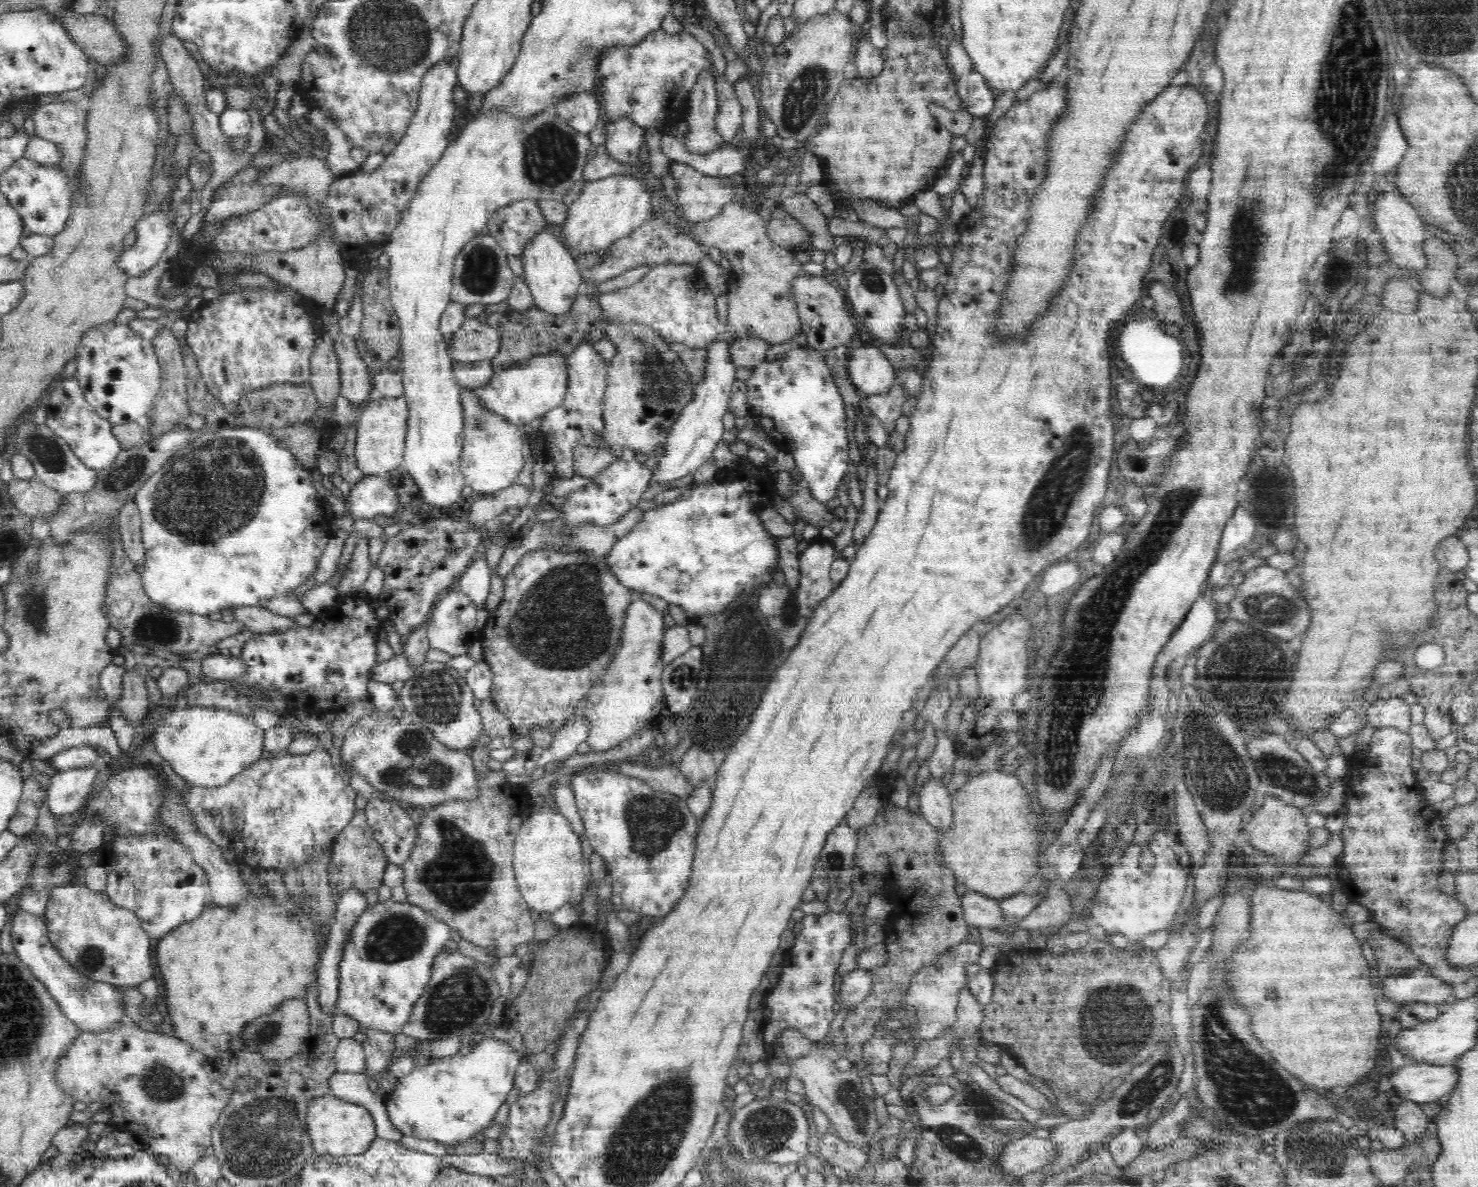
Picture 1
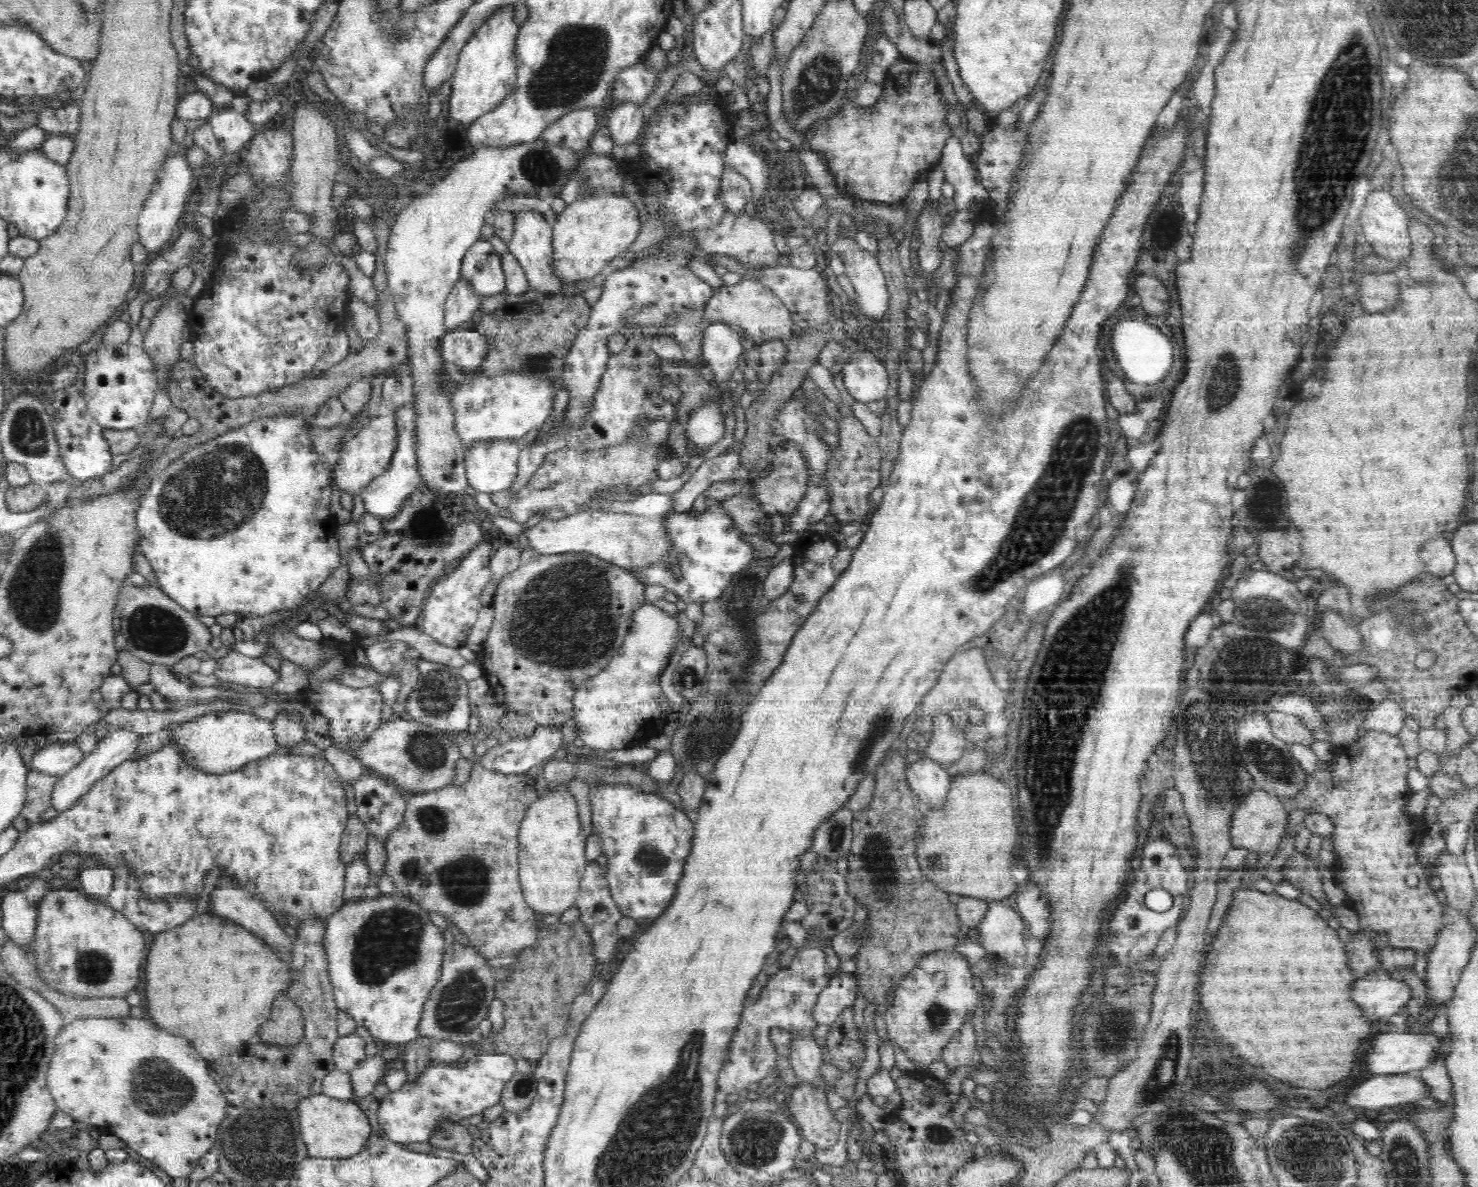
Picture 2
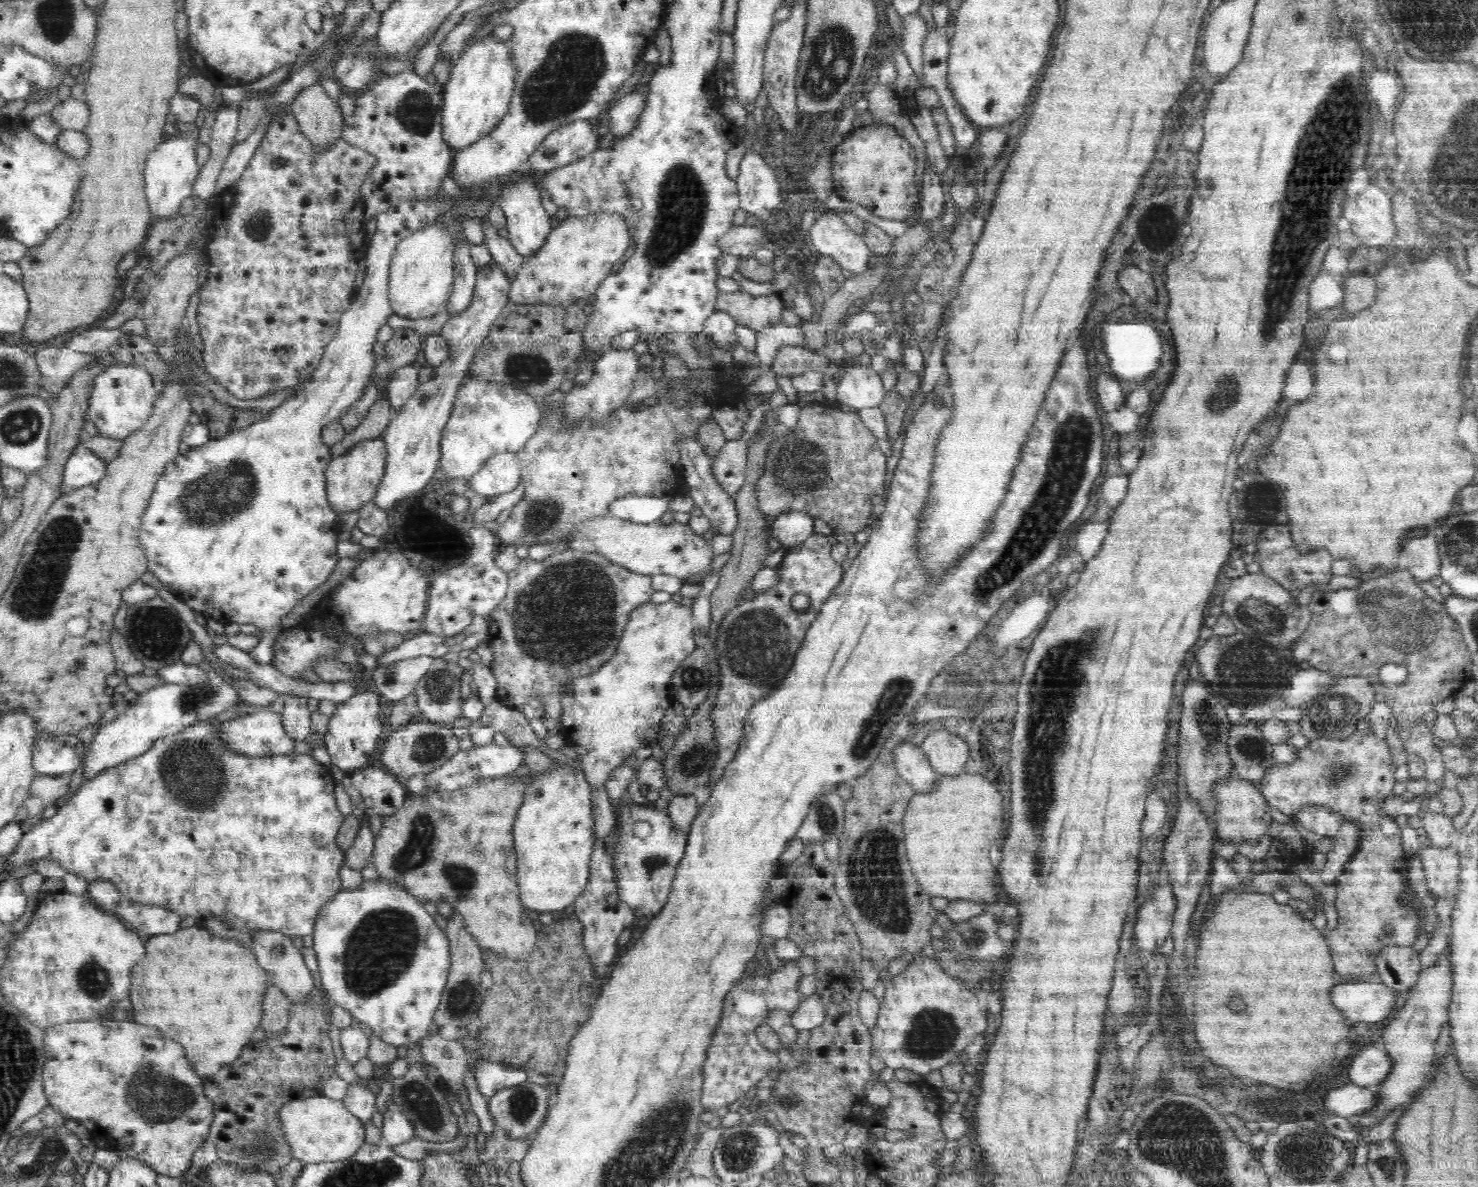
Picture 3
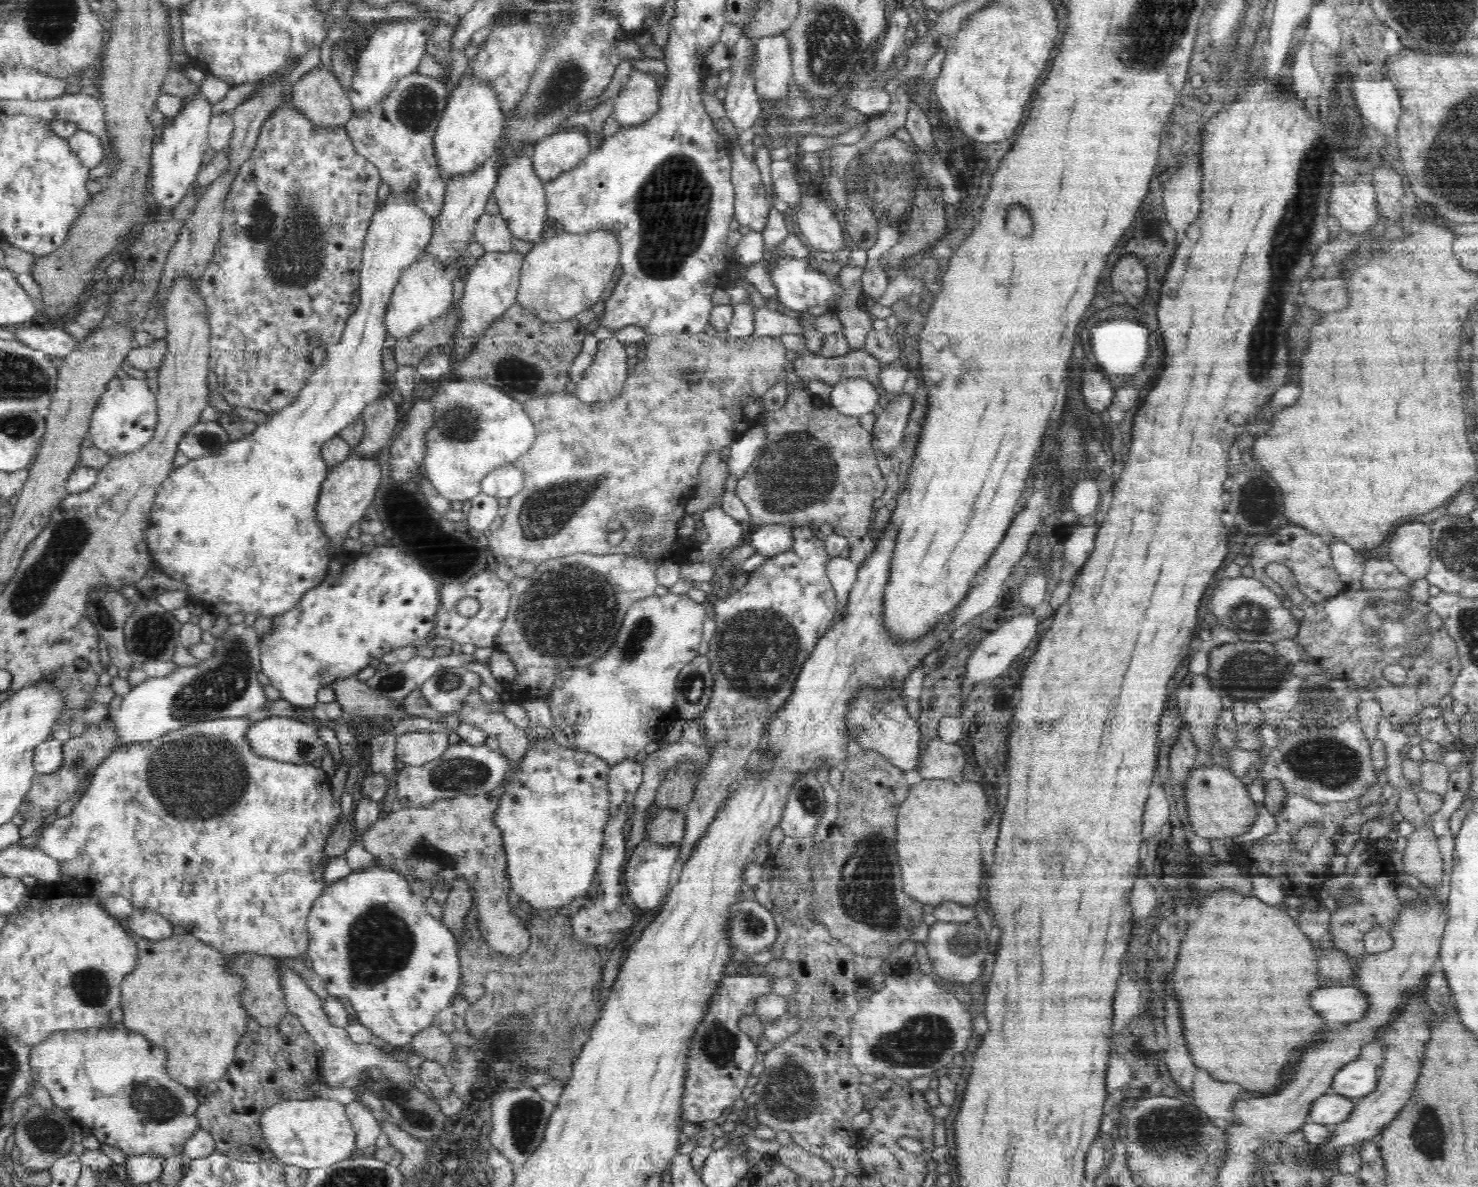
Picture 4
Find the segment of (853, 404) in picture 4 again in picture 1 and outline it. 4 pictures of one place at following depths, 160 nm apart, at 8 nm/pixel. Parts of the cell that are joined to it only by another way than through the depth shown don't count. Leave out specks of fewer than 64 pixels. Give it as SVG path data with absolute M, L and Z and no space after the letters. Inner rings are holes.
M866 345L852 351L847 366L850 381L864 397L884 394L897 381L892 363L875 345Z

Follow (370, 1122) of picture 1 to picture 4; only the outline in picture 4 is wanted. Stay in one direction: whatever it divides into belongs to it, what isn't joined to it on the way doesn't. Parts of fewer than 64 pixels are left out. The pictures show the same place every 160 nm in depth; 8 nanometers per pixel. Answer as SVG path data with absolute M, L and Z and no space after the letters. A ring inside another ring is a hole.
M321 1097L284 1099L270 1106L260 1117L260 1128L267 1147L284 1165L306 1170L326 1168L350 1158L355 1149L356 1133L346 1108L340 1102Z

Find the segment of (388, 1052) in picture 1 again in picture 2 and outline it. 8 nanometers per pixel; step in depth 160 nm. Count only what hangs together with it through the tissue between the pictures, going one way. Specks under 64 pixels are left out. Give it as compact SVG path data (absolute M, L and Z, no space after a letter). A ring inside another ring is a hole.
M378 1048L378 1052L374 1057L362 1060L352 1072L349 1072L355 1103L360 1102L362 1098L366 1098L368 1094L374 1092L376 1084L382 1081L387 1072L384 1070L385 1066L386 1060L381 1057L381 1051Z

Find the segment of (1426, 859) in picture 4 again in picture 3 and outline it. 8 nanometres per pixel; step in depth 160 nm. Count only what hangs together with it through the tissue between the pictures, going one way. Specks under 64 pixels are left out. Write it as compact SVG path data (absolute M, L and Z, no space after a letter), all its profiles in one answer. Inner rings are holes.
M1421 845L1418 856L1426 873L1428 891L1442 898L1455 898L1458 894L1460 857L1457 849Z

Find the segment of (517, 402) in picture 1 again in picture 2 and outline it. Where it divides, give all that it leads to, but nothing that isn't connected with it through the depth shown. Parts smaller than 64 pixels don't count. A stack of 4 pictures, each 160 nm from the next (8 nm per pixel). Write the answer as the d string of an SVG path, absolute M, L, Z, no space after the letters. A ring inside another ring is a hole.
M483 374L478 378L472 378L468 384L462 384L454 394L452 394L451 403L454 409L454 427L456 434L460 437L463 451L478 444L478 442L488 442L492 440L506 440L506 438L516 438L520 441L524 434L530 430L538 430L550 417L553 411L554 402L554 379L546 378L544 375L533 375L532 377L506 374L496 377L488 377Z

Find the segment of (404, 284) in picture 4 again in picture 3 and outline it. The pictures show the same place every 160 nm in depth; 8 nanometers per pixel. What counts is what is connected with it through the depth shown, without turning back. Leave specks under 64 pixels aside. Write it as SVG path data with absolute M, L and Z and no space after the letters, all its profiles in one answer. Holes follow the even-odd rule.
M457 216L450 230L445 228L443 222L436 220L434 224L416 230L414 234L408 235L408 238L404 238L398 244L390 262L388 280L389 302L394 314L402 318L418 320L418 318L430 318L446 310L452 294L455 273L453 267L455 242L460 237L466 241L462 229Z

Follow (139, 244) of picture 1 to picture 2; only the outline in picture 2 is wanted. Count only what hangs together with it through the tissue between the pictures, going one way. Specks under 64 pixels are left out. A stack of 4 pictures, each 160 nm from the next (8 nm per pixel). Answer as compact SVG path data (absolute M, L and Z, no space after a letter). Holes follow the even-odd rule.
M170 154L162 161L154 188L145 200L138 216L138 238L152 258L158 256L176 238L181 228L184 205L191 188L193 173L187 158L180 154Z

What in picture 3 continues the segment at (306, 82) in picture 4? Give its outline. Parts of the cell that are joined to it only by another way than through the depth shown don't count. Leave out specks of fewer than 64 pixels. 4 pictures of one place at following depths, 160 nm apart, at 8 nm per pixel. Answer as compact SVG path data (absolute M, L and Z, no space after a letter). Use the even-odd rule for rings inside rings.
M320 83L303 88L292 100L292 116L296 117L298 126L308 142L312 143L317 152L332 148L331 144L336 142L342 134L344 126L344 115L338 105L338 101L330 98Z

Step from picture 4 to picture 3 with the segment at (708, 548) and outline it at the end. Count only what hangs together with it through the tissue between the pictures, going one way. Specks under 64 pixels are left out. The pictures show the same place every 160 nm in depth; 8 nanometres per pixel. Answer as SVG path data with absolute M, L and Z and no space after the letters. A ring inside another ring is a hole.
M684 438L684 440L678 442L678 445L680 445L681 474L684 476L684 482L686 483L684 490L686 490L687 495L692 497L694 504L702 510L702 515L708 518L711 528L716 534L722 536L734 534L739 523L739 514L734 498L731 498L720 487L720 484L712 475L713 460L707 456L699 443L694 440Z

